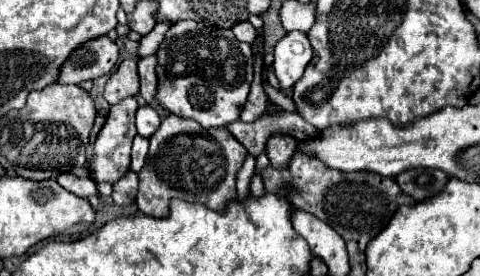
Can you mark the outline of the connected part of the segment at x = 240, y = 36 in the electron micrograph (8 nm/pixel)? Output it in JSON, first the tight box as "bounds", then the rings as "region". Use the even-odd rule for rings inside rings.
{"bounds":[234,21,256,43],"region":[[[242,21],[242,23],[238,23],[234,29],[234,35],[236,35],[236,39],[238,41],[244,41],[244,43],[252,43],[254,39],[256,39],[256,29],[248,23],[248,21]]]}

